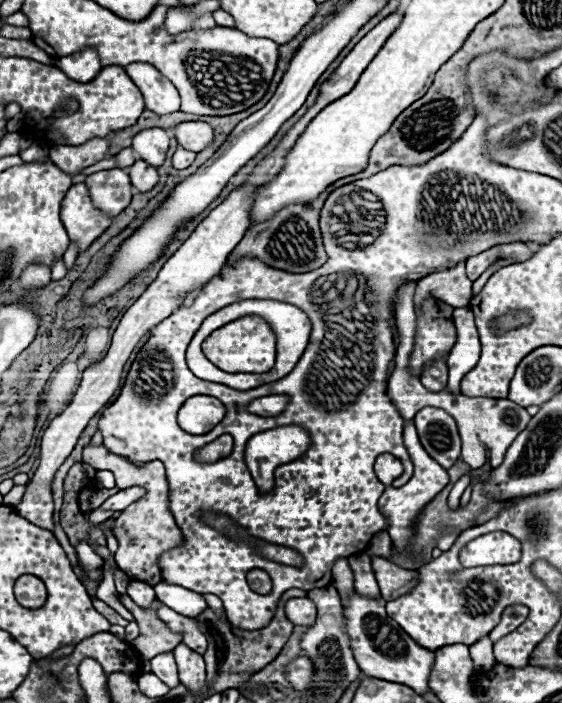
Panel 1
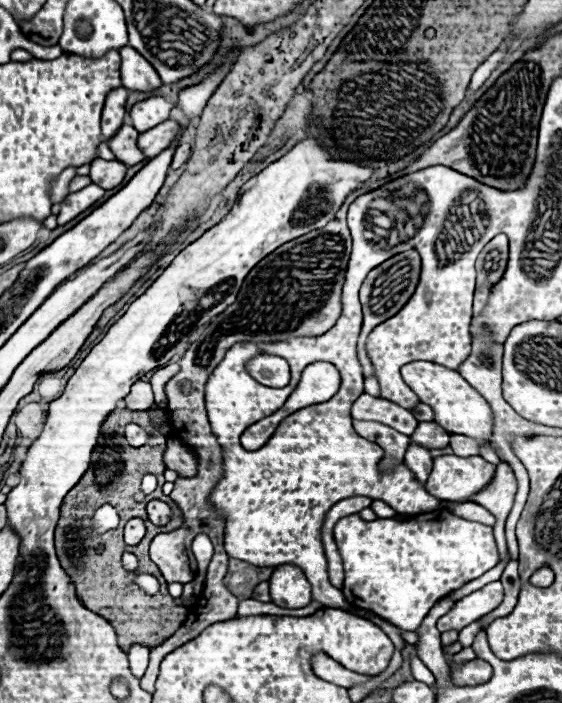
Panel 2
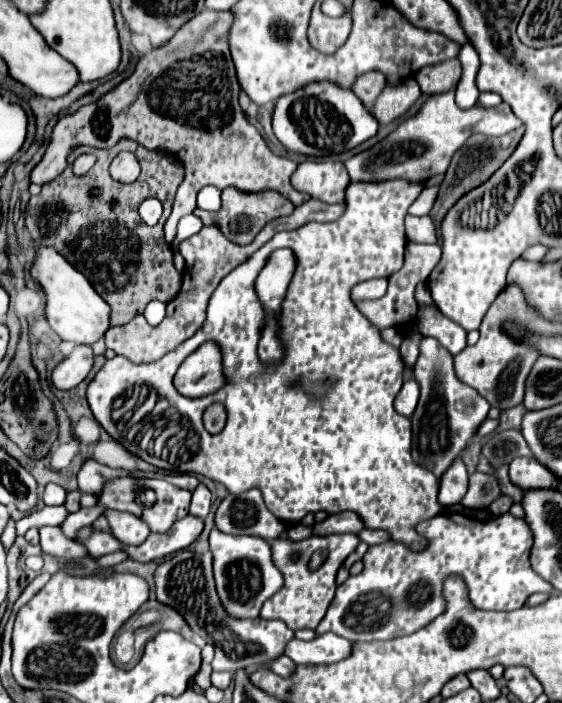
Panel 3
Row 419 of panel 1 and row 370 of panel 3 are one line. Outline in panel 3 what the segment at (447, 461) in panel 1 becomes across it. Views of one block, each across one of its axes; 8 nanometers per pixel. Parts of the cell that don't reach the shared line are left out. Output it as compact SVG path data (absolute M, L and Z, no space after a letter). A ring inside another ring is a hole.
M434 338L422 340L414 378L420 384L420 404L412 414L412 458L422 468L428 468L436 478L442 478L450 464L460 458L480 424L488 418L490 404L474 388L468 388L456 378L452 354Z

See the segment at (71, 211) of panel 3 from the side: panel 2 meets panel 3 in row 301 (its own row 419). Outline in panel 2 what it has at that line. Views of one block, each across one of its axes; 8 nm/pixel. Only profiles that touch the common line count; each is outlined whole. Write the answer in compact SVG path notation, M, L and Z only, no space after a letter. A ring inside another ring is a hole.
M116 408L112 414L108 414L108 418L102 422L100 428L100 438L98 444L94 446L92 452L92 464L86 470L86 474L82 476L82 480L66 494L64 504L60 508L60 520L56 526L56 552L60 558L62 568L66 570L66 574L72 578L72 584L76 588L76 596L80 598L80 602L104 616L116 630L118 634L118 646L128 652L130 646L134 644L142 644L146 648L158 646L160 642L164 642L166 638L170 638L186 620L188 616L188 608L182 606L176 598L172 598L166 590L166 580L162 578L158 566L148 558L148 546L152 542L152 538L156 534L162 532L172 532L178 530L184 522L184 518L180 516L180 508L162 494L162 484L164 484L164 438L170 434L172 426L168 420L168 410L160 408L160 410L128 410L128 408ZM158 416L166 428L166 434L158 434L162 438L160 446L140 446L134 448L126 442L124 438L124 428L128 424L140 424L142 428L152 432L152 418ZM154 472L158 476L158 488L154 490L154 494L144 496L140 492L140 480L144 474ZM150 500L162 500L172 508L172 520L166 526L154 526L148 516L146 516L146 504ZM102 504L112 504L114 508L118 508L120 514L120 526L116 530L104 532L104 534L92 534L92 514L102 506ZM130 518L142 518L146 524L146 536L140 544L136 546L126 546L122 540L122 528ZM122 552L132 552L138 556L138 570L136 572L126 572L122 568ZM136 574L152 574L160 580L160 592L154 596L144 594L136 584L134 578Z

